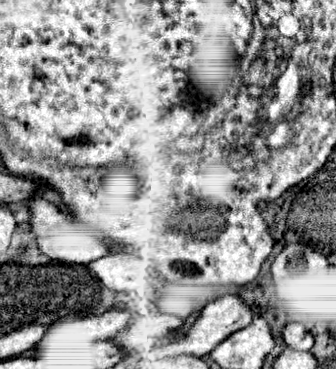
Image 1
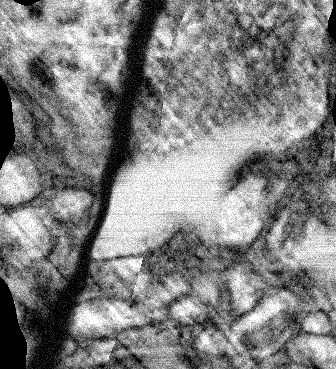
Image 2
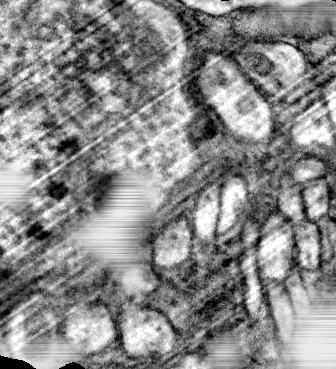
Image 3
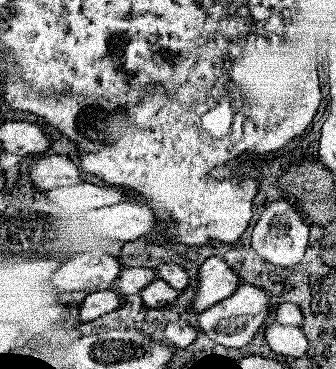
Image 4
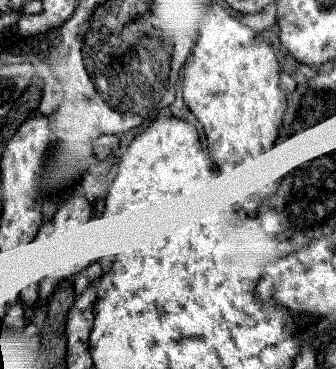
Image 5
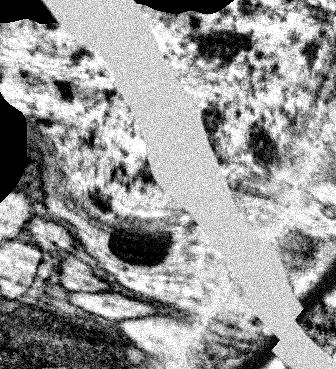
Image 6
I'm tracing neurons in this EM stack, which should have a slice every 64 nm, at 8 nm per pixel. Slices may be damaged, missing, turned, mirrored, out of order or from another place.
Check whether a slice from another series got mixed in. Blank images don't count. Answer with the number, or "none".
5

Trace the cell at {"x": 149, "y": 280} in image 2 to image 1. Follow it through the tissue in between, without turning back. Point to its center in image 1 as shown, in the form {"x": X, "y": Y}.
{"x": 106, "y": 327}

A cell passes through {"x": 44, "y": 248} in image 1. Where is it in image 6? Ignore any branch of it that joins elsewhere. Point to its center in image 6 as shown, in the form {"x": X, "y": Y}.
{"x": 111, "y": 306}

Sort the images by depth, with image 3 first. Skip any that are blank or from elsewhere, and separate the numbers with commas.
3, 2, 4, 6, 1

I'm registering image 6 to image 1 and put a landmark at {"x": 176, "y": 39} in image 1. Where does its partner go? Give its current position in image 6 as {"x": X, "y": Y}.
{"x": 255, "y": 88}

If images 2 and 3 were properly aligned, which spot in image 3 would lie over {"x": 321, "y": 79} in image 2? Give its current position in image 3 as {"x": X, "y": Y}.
{"x": 137, "y": 3}

